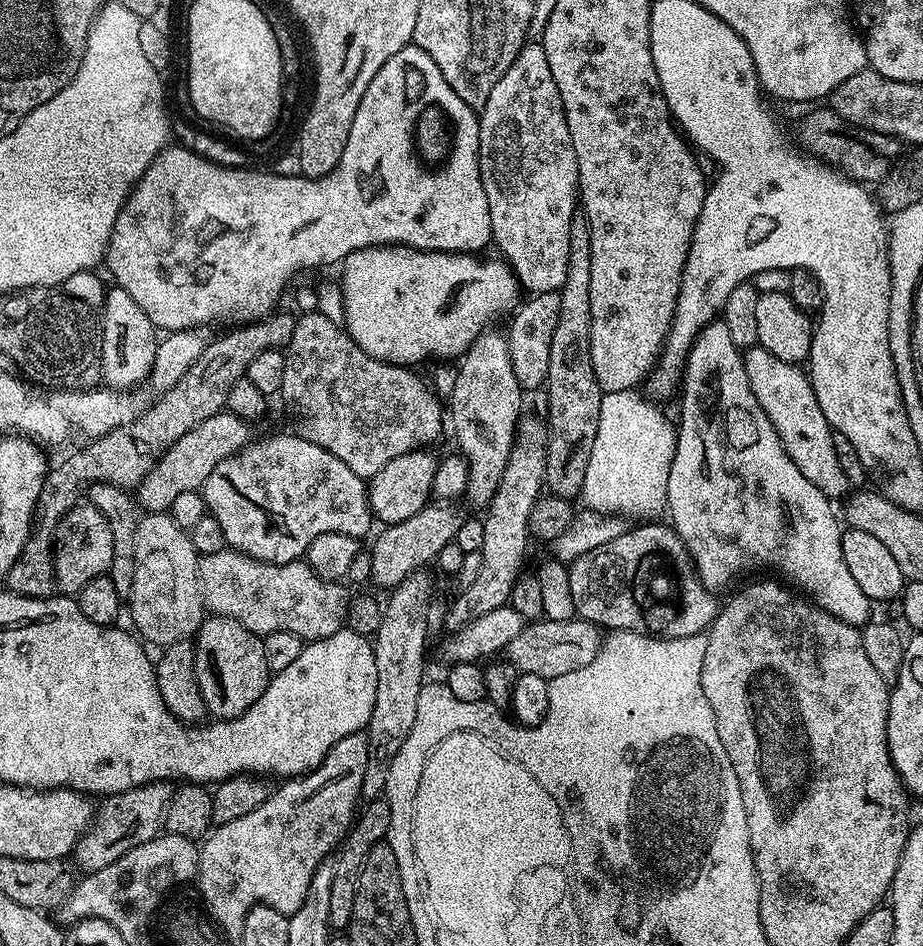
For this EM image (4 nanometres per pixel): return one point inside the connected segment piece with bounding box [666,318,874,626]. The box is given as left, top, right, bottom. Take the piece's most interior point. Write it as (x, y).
(737, 500)

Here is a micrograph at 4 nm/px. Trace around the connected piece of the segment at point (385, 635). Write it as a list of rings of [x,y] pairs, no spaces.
[[[427,571],[412,572],[400,583],[397,588],[387,593],[388,602],[383,605],[381,625],[375,632],[372,640],[372,653],[374,654],[374,666],[378,666],[378,686],[374,690],[374,710],[370,714],[370,722],[367,726],[368,734],[368,761],[366,762],[366,774],[362,774],[361,797],[365,801],[375,800],[383,793],[386,786],[386,778],[390,771],[390,762],[394,762],[394,754],[402,747],[402,742],[410,735],[414,727],[414,714],[418,710],[418,694],[426,683],[424,676],[424,643],[430,639],[427,628],[427,608],[432,603],[432,580],[427,576]]]

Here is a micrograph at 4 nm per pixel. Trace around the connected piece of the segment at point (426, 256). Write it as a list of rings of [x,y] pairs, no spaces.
[[[380,244],[376,248],[363,248],[354,250],[342,261],[339,269],[338,283],[341,288],[342,298],[344,299],[344,325],[343,329],[348,333],[348,337],[357,344],[363,352],[370,354],[375,360],[384,360],[387,364],[398,364],[401,366],[417,366],[423,360],[428,360],[431,356],[437,356],[440,360],[452,360],[464,355],[468,348],[483,332],[489,331],[492,324],[499,316],[507,317],[509,313],[517,307],[519,298],[522,295],[519,280],[516,279],[515,272],[503,259],[480,260],[479,255],[467,252],[419,252],[417,248],[407,248],[401,244]]]

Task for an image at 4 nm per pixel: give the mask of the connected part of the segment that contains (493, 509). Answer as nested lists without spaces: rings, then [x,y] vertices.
[[[525,415],[520,423],[516,426],[516,435],[512,442],[510,450],[510,458],[506,462],[506,470],[500,479],[498,490],[494,494],[494,498],[488,501],[486,511],[488,513],[482,516],[484,521],[484,529],[482,530],[482,546],[480,547],[480,562],[476,565],[471,573],[472,581],[457,594],[453,600],[447,605],[445,614],[444,628],[449,633],[459,631],[464,624],[474,622],[476,618],[481,618],[484,614],[489,614],[498,607],[507,605],[512,598],[512,591],[516,585],[516,581],[522,574],[520,567],[524,564],[524,555],[528,552],[528,540],[530,541],[530,533],[528,530],[528,522],[530,518],[530,510],[536,505],[536,501],[540,499],[546,488],[544,479],[544,471],[546,470],[546,454],[548,453],[548,425],[540,417],[534,418]]]

